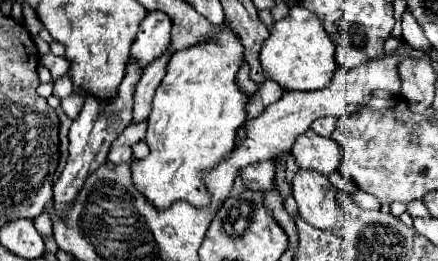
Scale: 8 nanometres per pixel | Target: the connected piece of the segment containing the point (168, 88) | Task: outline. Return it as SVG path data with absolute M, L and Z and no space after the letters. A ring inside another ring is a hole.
M226 24L218 26L216 36L218 40L196 44L170 58L148 116L144 142L150 154L130 164L132 184L160 210L170 208L176 200L184 200L200 210L208 208L212 194L204 184L204 176L234 148L236 130L246 122L248 94L240 92L234 82L244 64L242 44Z

